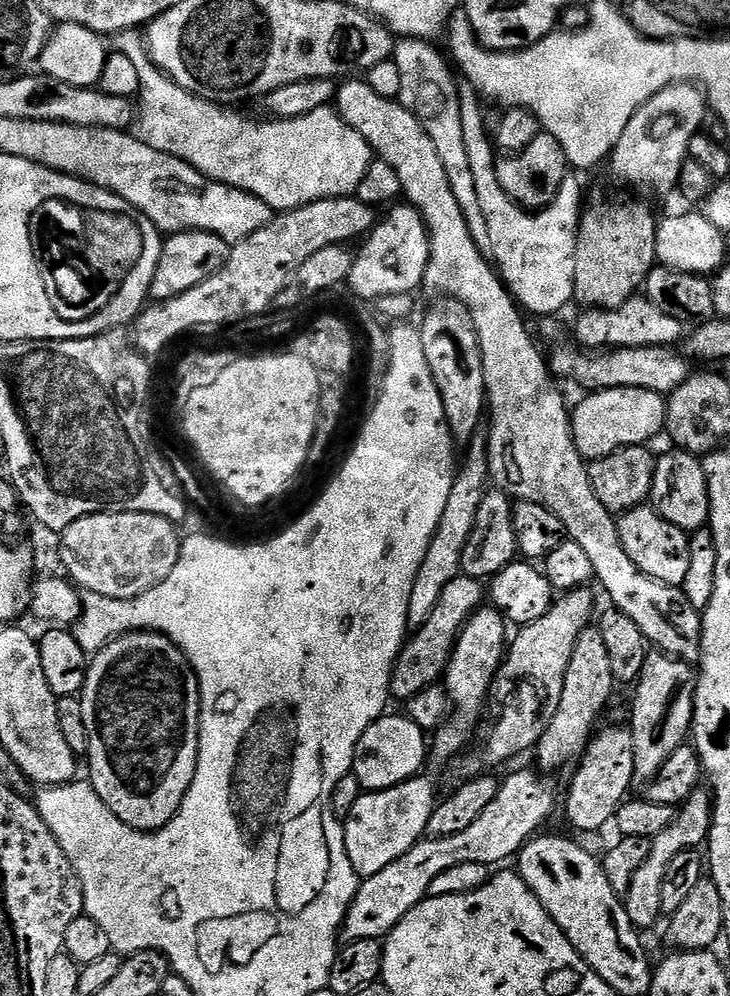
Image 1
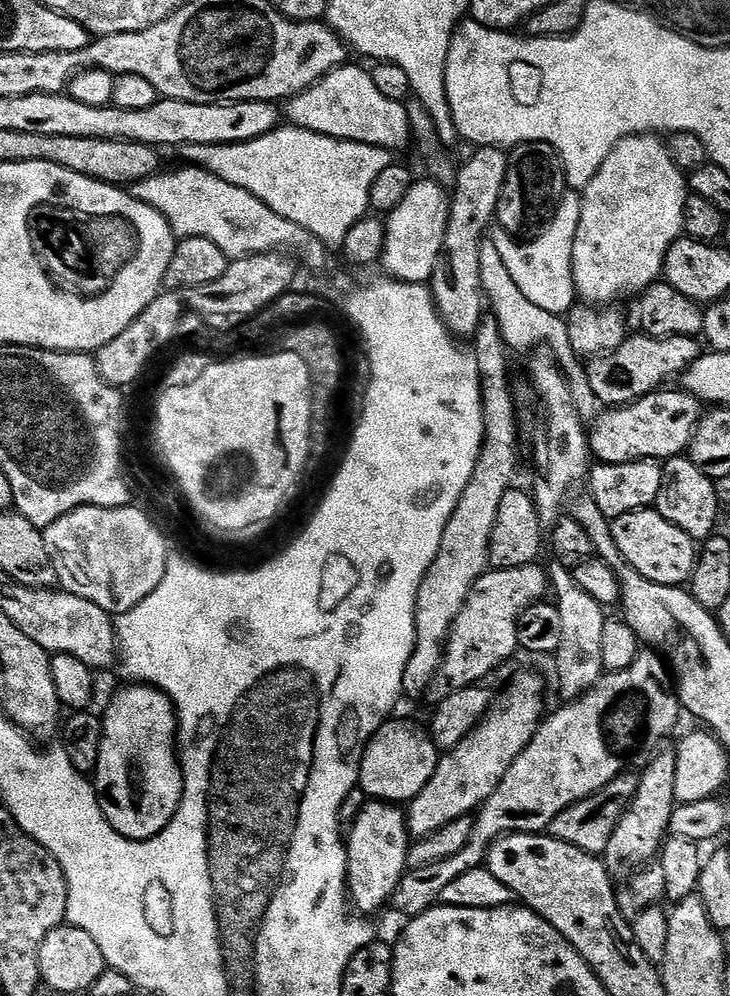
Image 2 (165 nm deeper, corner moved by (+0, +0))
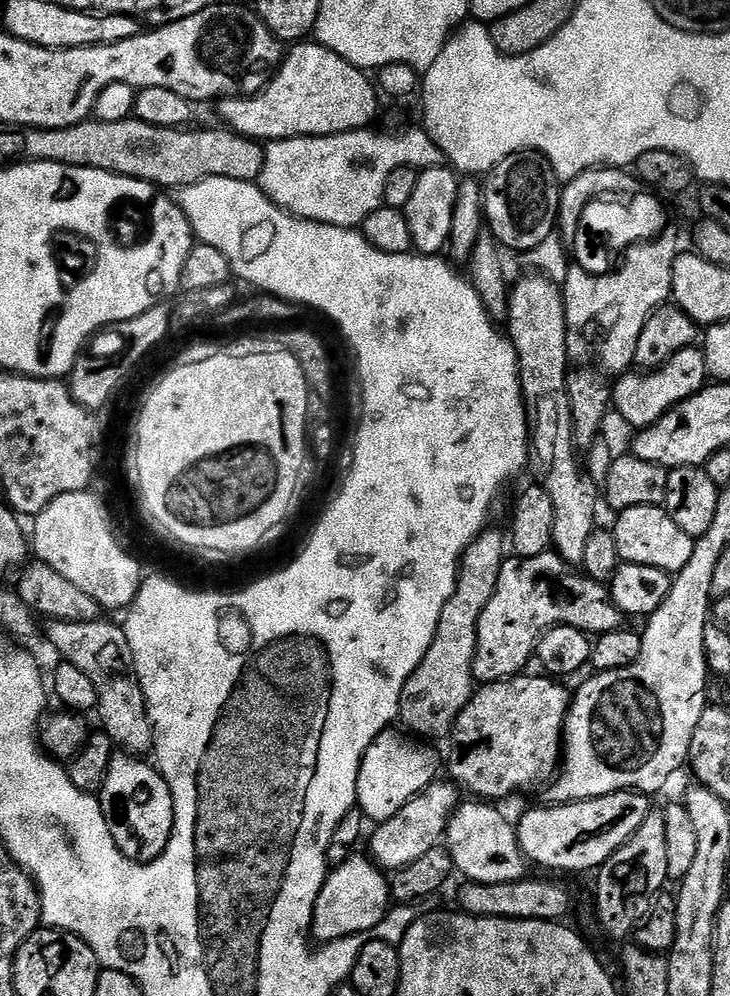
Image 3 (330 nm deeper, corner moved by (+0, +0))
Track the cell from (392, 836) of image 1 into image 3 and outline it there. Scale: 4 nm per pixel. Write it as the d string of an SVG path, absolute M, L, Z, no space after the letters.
M367 855L364 856L349 856L346 862L335 865L324 879L312 915L310 936L313 941L320 940L316 942L325 945L335 940L372 934L383 922L390 905L390 880L385 869Z

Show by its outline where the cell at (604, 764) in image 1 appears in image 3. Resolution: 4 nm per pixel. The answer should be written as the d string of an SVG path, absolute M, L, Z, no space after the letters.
M611 792L589 800L573 800L570 804L549 803L548 808L532 808L515 821L518 846L529 865L549 868L552 872L588 872L599 870L611 856L646 822L650 811L649 797L642 792Z

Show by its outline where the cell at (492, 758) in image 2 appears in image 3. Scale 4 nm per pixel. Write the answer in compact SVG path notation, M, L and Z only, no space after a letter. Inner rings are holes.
M434 782L425 792L420 792L394 818L383 821L372 836L371 859L385 870L399 870L410 866L410 862L422 858L422 854L441 847L448 830L448 819L462 800L462 792L455 783ZM461 796L461 797L460 797ZM392 868L392 869L391 869Z

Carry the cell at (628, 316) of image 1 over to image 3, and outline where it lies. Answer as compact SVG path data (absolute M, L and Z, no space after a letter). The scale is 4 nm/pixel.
M693 346L686 350L678 350L670 362L661 368L651 370L629 370L619 377L620 381L612 384L612 402L614 411L622 414L630 426L639 430L648 428L662 414L666 414L675 404L681 404L698 394L709 383L710 377L706 370L706 358L699 347Z

